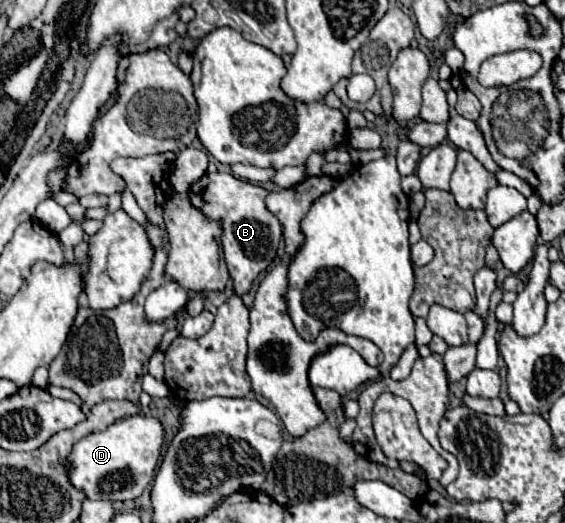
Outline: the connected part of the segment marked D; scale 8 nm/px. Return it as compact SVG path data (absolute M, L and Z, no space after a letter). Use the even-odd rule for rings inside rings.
M142 415L124 417L104 431L90 433L74 443L68 455L70 483L90 501L132 501L142 495L156 473L162 439L162 423L154 417Z

